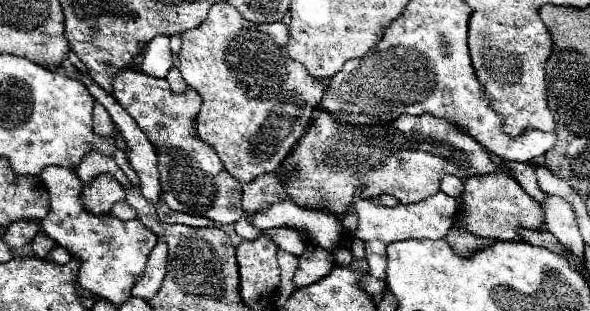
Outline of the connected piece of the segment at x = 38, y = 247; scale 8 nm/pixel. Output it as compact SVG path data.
M42 229L36 233L34 237L34 243L32 243L32 249L38 257L48 257L52 253L52 249L56 249L58 243L54 239L50 239Z

